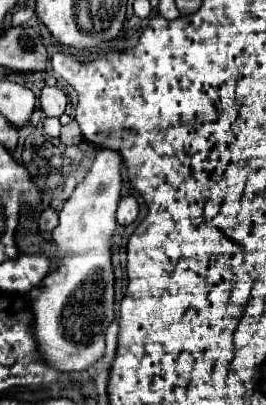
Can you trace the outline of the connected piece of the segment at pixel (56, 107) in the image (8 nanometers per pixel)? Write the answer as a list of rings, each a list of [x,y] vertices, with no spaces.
[[[43,86],[39,102],[41,102],[45,116],[57,116],[59,118],[67,108],[67,94],[57,86]]]

